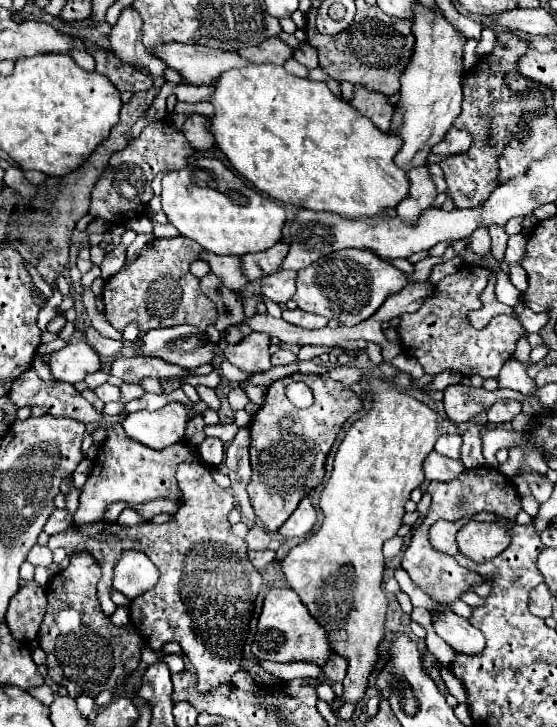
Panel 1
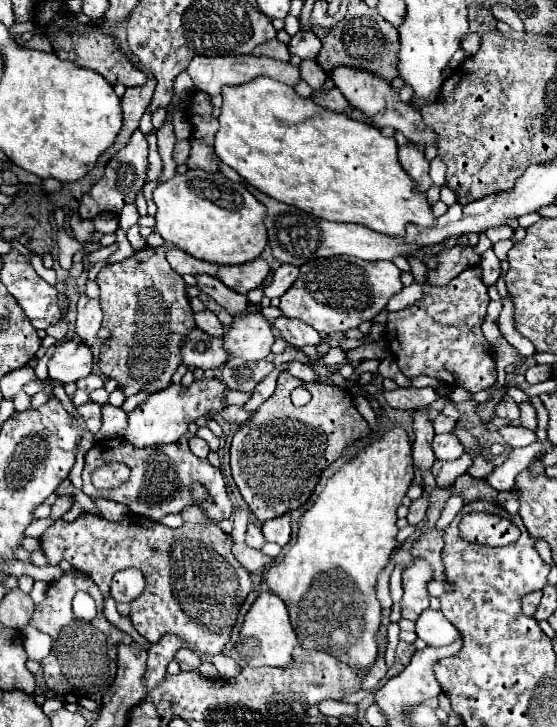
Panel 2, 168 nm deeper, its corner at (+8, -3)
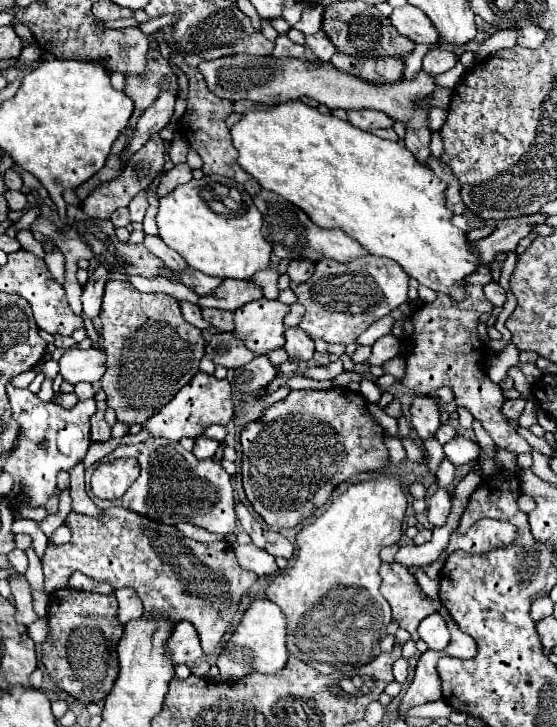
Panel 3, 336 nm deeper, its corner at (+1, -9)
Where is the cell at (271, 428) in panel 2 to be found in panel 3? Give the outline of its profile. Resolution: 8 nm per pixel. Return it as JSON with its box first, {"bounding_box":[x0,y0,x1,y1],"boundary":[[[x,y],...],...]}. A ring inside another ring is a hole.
{"bounding_box":[242,389,388,527],"boundary":[[[350,389],[290,391],[290,395],[266,409],[266,413],[242,431],[242,479],[244,491],[256,513],[270,527],[294,527],[320,509],[332,489],[358,473],[370,473],[388,465],[384,429],[366,409],[366,399]]]}

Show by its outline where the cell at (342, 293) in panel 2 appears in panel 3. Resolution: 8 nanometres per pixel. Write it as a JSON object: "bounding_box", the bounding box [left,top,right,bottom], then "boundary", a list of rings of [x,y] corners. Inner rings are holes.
{"bounding_box":[290,255,408,345],"boundary":[[[364,255],[348,263],[334,259],[320,259],[316,271],[308,281],[294,283],[290,289],[298,295],[298,303],[306,307],[300,329],[326,343],[350,345],[378,319],[390,315],[408,299],[408,275],[390,259]]]}

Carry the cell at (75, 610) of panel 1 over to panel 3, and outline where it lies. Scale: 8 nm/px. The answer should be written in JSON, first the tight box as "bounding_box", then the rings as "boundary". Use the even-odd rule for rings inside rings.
{"bounding_box":[42,589,122,703],"boundary":[[[58,589],[50,593],[50,641],[42,647],[42,663],[54,685],[82,703],[98,703],[106,699],[116,681],[116,643],[122,637],[122,625],[116,619],[116,609],[118,605],[114,595],[98,595],[76,589]]]}

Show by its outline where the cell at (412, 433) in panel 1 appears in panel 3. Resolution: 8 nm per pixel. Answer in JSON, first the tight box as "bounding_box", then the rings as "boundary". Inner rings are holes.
{"bounding_box":[266,475,406,673],"boundary":[[[380,475],[370,483],[348,487],[346,493],[336,497],[312,525],[302,527],[302,531],[296,535],[298,553],[294,565],[274,577],[266,589],[266,599],[276,603],[286,615],[286,647],[290,655],[298,657],[320,673],[328,673],[332,669],[350,673],[380,655],[378,643],[386,635],[386,625],[392,617],[388,601],[378,591],[378,567],[382,563],[378,553],[382,547],[394,545],[400,539],[406,503],[402,479]]]}

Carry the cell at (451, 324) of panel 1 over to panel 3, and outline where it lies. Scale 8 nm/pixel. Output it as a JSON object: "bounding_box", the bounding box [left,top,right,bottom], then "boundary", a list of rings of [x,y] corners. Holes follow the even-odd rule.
{"bounding_box":[404,265,532,453],"boundary":[[[480,265],[476,273],[472,273],[466,281],[466,299],[462,303],[454,303],[448,295],[438,293],[436,301],[422,305],[414,311],[412,323],[414,333],[410,339],[410,349],[406,355],[408,367],[404,385],[420,395],[434,395],[440,387],[450,387],[454,393],[454,401],[458,407],[468,409],[474,419],[482,423],[482,427],[488,431],[488,435],[498,443],[498,447],[510,451],[510,453],[532,453],[532,447],[524,437],[518,435],[516,427],[508,423],[508,419],[502,415],[504,395],[500,385],[492,383],[488,373],[482,369],[484,359],[484,343],[478,339],[478,323],[486,319],[492,313],[492,303],[484,297],[484,285],[492,281],[492,273],[486,265]]]}

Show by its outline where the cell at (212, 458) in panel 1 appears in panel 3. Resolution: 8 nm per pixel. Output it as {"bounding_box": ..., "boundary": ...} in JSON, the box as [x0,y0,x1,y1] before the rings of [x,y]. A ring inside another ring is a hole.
{"bounding_box":[192,435,220,459],"boundary":[[[200,435],[200,437],[194,439],[194,449],[192,449],[192,453],[194,453],[198,459],[208,459],[208,457],[214,457],[214,453],[216,453],[218,447],[220,447],[218,441],[214,441],[214,439],[206,437],[206,435]]]}

